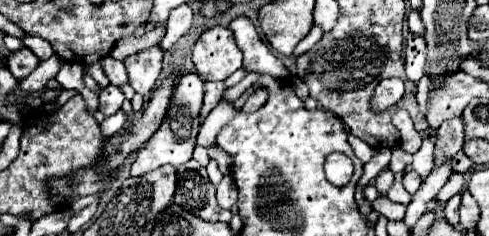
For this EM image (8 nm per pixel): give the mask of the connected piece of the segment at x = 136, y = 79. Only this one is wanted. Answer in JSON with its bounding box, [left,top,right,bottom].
[123,46,165,96]

